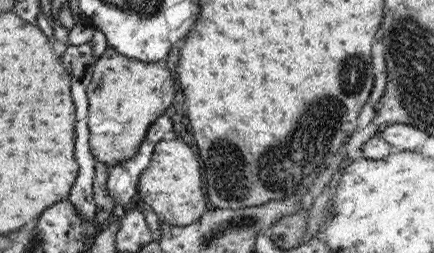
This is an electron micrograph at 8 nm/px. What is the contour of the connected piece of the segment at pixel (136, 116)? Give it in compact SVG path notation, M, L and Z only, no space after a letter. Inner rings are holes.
M106 46L90 72L87 88L90 149L96 160L111 169L139 153L150 127L172 105L174 79L166 61L143 62L123 56L112 46Z

